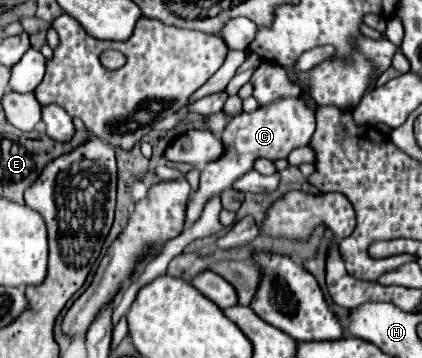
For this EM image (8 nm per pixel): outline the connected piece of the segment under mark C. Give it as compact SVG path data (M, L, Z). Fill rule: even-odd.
M283 98L269 106L261 106L251 114L243 112L239 116L233 116L221 134L221 140L225 144L225 156L221 156L213 164L207 164L201 170L199 188L191 192L191 198L187 202L185 224L187 226L195 224L199 220L205 204L209 202L209 198L231 188L235 180L239 180L243 174L251 172L257 158L269 158L269 160L287 158L291 150L295 150L299 146L307 146L314 132L315 112L305 106L303 98Z

